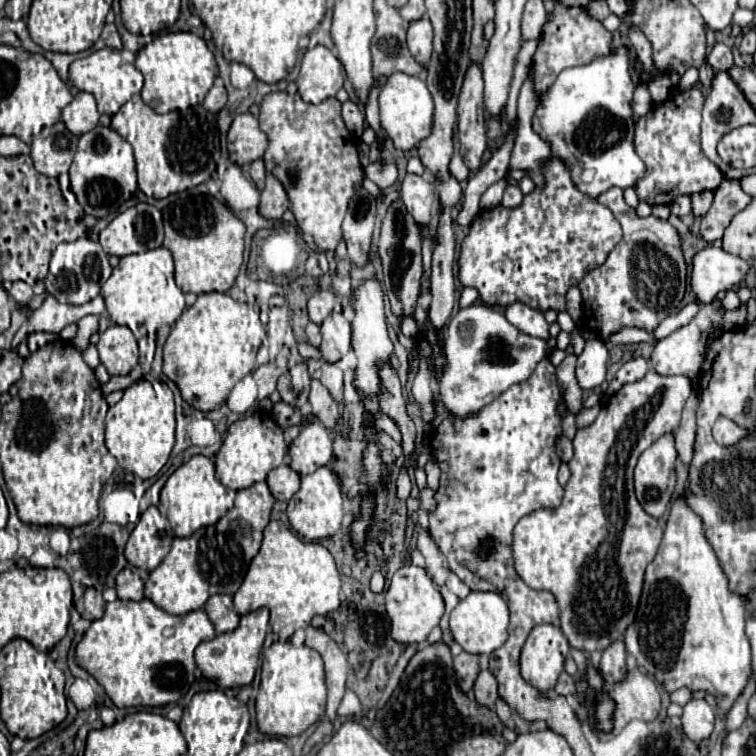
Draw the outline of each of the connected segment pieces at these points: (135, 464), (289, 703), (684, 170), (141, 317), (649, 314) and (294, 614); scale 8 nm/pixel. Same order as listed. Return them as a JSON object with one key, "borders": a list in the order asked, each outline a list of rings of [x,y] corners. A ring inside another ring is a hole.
{"borders":[[[[139,380],[133,386],[129,386],[115,406],[109,408],[107,412],[107,428],[105,428],[105,444],[109,452],[117,458],[119,466],[131,474],[137,474],[139,478],[153,478],[169,460],[171,450],[175,446],[175,402],[171,396],[171,402],[159,402],[157,394],[147,380]]],[[[275,642],[265,650],[261,666],[261,686],[257,694],[257,726],[269,736],[299,736],[325,712],[325,672],[317,650]]],[[[693,88],[693,94],[681,94],[675,90],[667,102],[651,108],[645,116],[639,118],[635,124],[635,150],[647,164],[641,186],[635,184],[639,200],[649,204],[671,204],[679,194],[715,190],[721,184],[723,176],[719,168],[711,164],[711,160],[707,160],[707,156],[701,152],[701,108],[703,94],[699,90]]],[[[155,248],[141,254],[123,256],[119,266],[113,270],[111,278],[103,284],[101,296],[105,298],[105,306],[109,318],[115,324],[123,324],[131,328],[133,334],[141,336],[141,328],[145,328],[147,338],[151,340],[153,334],[161,326],[171,326],[185,310],[186,297],[193,292],[184,293],[177,288],[174,279],[174,261],[167,248]]],[[[609,188],[599,194],[597,200],[605,204],[621,222],[623,238],[609,252],[607,262],[591,270],[577,284],[583,294],[583,324],[587,330],[599,330],[603,340],[625,326],[653,332],[663,318],[679,308],[685,294],[687,264],[681,252],[679,234],[667,220],[637,216],[635,208],[625,204],[621,188]]],[[[271,520],[267,524],[265,532],[263,532],[261,550],[253,558],[253,562],[251,562],[251,566],[247,570],[247,576],[245,576],[241,588],[235,592],[233,600],[235,600],[235,612],[237,614],[247,614],[247,612],[253,612],[253,610],[265,606],[271,612],[271,628],[283,642],[289,636],[293,636],[293,632],[297,628],[307,628],[315,614],[325,616],[325,614],[337,610],[339,604],[341,604],[339,590],[341,590],[341,576],[339,576],[339,570],[335,566],[335,560],[333,560],[331,552],[319,542],[301,540],[297,534],[293,534],[279,520]]]]}

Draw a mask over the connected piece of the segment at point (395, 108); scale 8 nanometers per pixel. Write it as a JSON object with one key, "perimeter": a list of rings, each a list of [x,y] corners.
{"perimeter":[[[405,72],[391,74],[379,94],[379,110],[381,110],[381,128],[399,150],[409,150],[417,146],[431,132],[433,100],[427,90],[427,84],[417,76],[409,76]]]}

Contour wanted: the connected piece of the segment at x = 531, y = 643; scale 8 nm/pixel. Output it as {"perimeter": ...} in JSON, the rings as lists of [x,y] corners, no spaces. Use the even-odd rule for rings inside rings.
{"perimeter":[[[535,626],[521,650],[521,676],[539,692],[553,690],[569,656],[569,642],[559,626]]]}

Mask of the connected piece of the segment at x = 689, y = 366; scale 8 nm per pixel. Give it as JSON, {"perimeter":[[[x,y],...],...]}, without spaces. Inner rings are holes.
{"perimeter":[[[711,304],[701,306],[697,316],[689,324],[681,326],[679,330],[655,344],[655,350],[651,354],[651,368],[665,376],[685,374],[693,378],[695,374],[699,374],[705,356],[701,332],[705,332],[713,322],[717,322],[721,314],[723,310],[715,312]]]}

